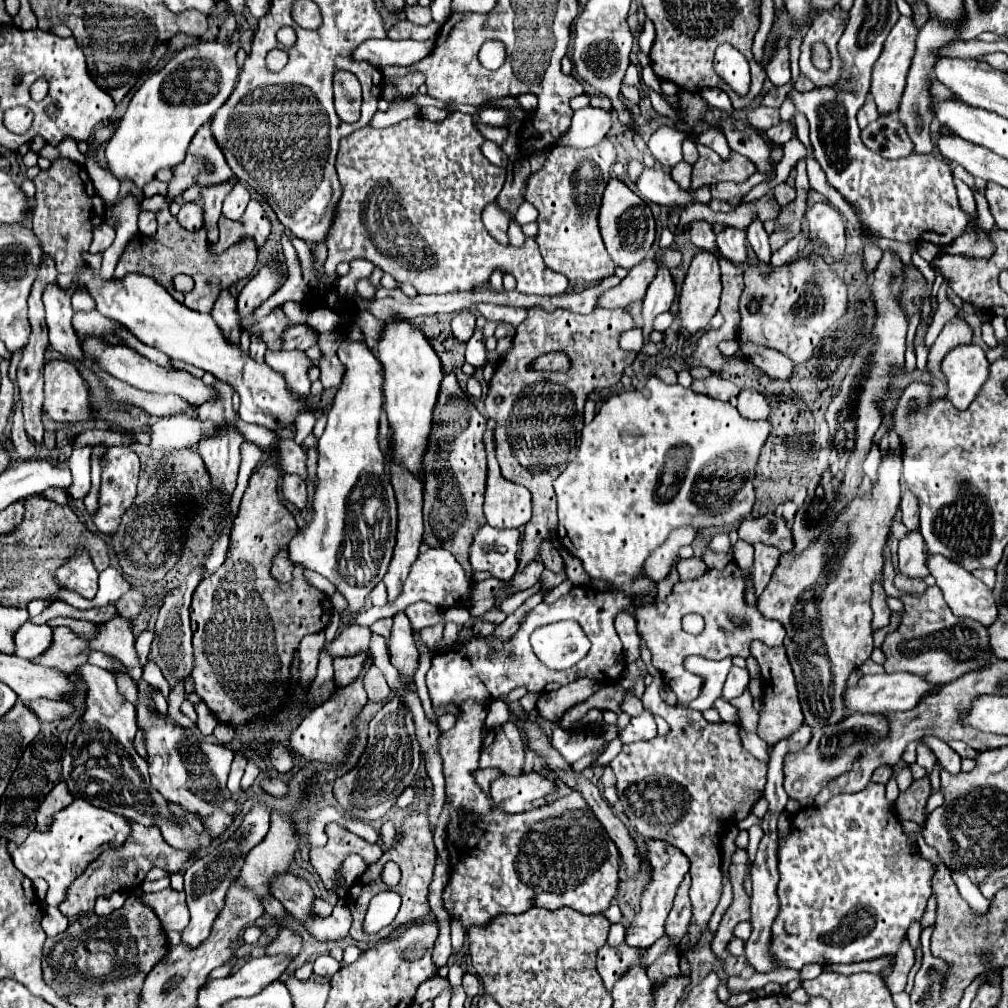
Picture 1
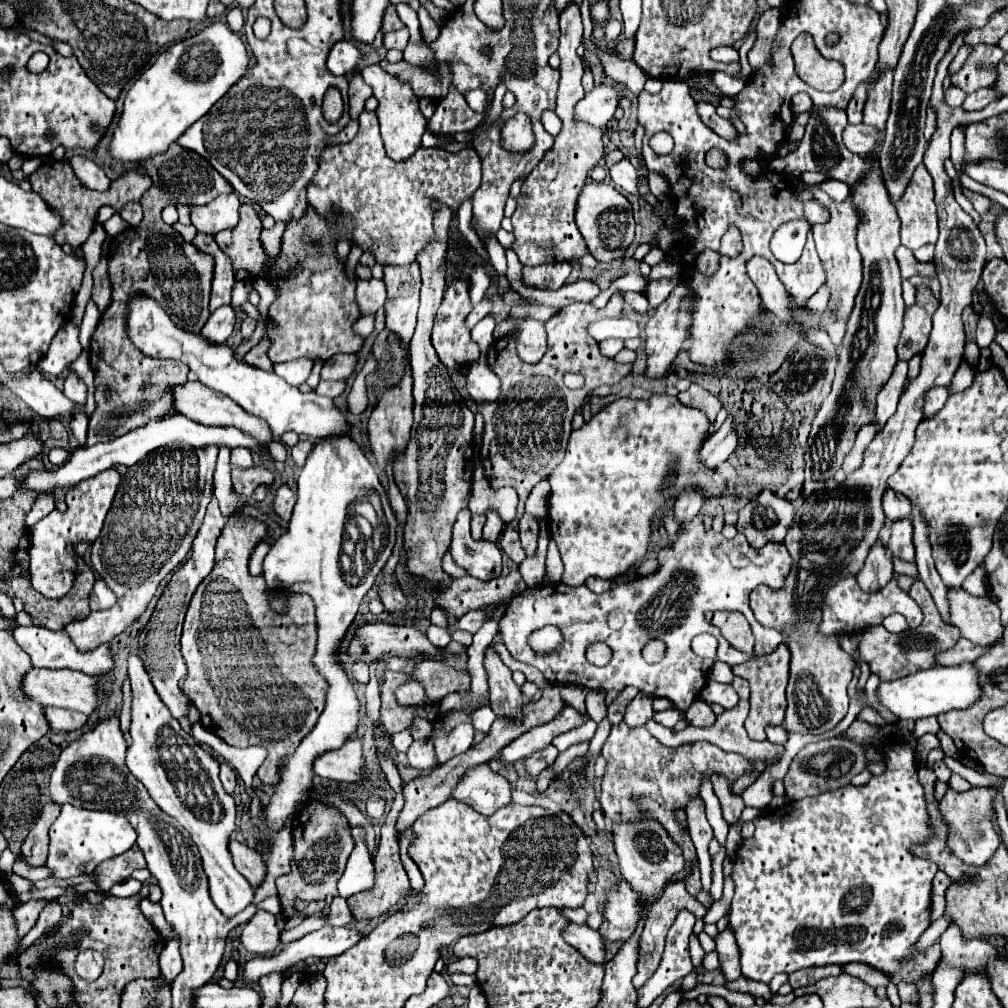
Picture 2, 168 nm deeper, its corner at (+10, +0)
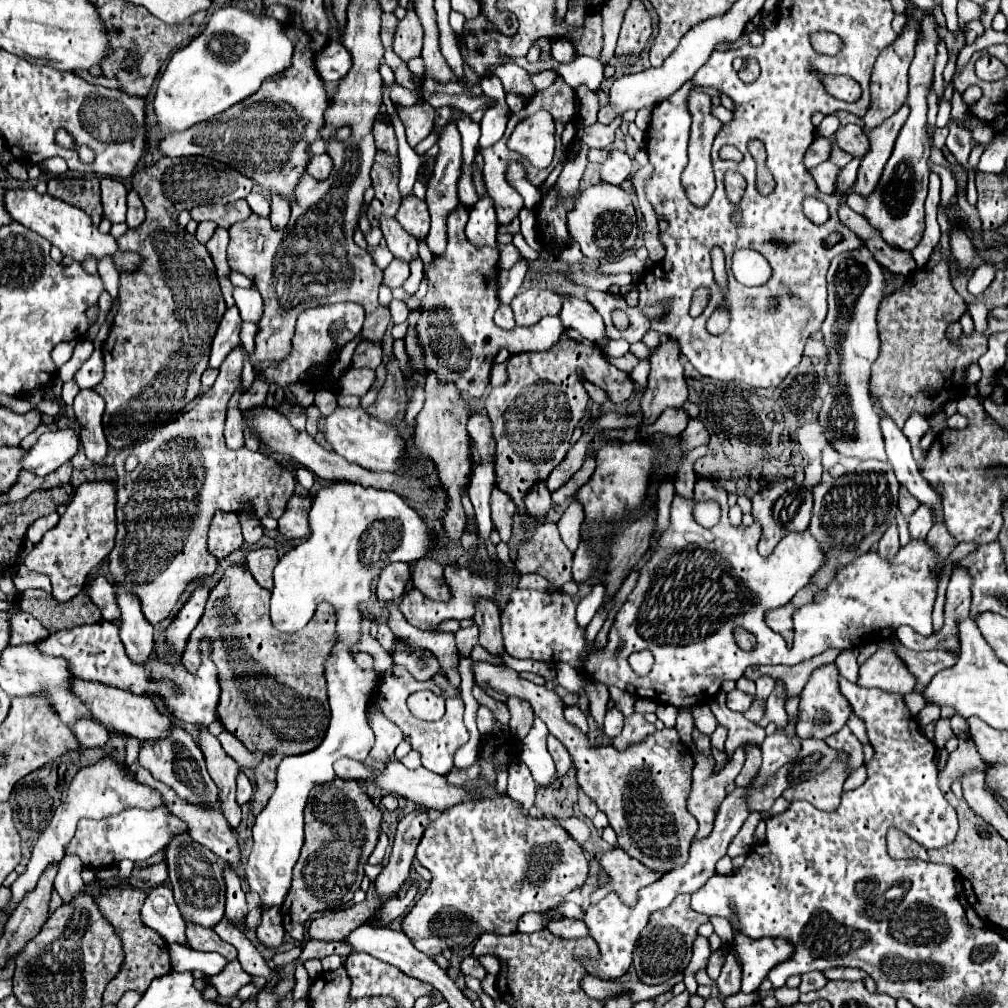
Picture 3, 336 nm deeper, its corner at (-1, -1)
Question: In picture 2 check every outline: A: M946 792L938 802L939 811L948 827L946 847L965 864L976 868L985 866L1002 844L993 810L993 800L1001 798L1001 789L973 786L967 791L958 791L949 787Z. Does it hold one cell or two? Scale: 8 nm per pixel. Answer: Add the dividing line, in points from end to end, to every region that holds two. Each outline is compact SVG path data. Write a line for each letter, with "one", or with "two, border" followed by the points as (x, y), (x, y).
A: one

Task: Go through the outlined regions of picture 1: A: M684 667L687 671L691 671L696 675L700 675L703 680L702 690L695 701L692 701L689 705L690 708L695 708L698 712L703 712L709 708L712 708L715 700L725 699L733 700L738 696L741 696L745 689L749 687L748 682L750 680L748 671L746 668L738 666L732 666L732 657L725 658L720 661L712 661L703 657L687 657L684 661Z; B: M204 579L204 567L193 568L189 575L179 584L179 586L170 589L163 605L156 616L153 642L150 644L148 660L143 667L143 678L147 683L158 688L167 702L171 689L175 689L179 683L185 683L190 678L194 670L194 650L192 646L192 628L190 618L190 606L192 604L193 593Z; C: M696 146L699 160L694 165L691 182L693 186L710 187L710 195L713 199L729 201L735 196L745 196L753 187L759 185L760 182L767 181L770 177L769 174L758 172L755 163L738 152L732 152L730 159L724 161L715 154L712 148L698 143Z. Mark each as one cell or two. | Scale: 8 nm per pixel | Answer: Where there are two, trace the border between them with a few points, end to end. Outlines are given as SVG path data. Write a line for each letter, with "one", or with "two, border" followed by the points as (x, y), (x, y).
A: two, border (732, 666), (722, 683), (722, 698)
B: two, border (148, 660), (150, 659), (160, 669), (170, 689)
C: two, border (757, 172), (740, 183), (724, 180), (709, 186)

